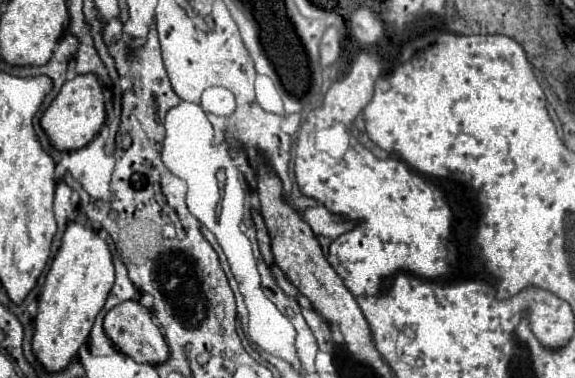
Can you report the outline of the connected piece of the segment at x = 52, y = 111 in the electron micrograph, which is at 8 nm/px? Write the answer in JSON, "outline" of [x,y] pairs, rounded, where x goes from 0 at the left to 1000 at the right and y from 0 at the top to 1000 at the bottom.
{"outline":[[[136,196],[132,206],[118,212],[104,249],[94,259],[94,270],[83,280],[83,291],[73,307],[73,339],[87,360],[97,397],[136,397],[150,386],[177,339],[184,323],[184,265],[177,228],[163,196]]]}

